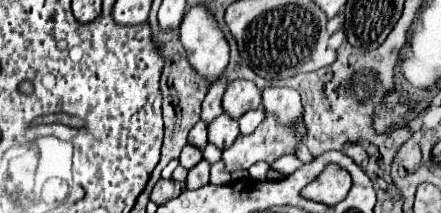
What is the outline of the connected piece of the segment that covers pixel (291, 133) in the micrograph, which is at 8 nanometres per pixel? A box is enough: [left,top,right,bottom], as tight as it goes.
[222,117,306,181]

